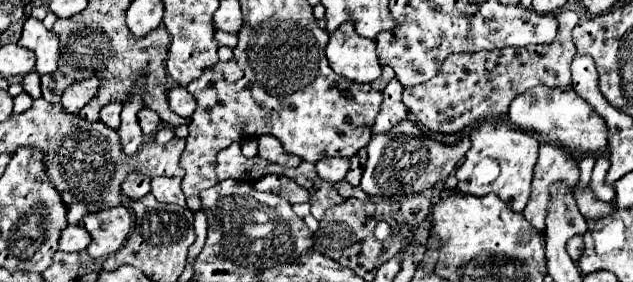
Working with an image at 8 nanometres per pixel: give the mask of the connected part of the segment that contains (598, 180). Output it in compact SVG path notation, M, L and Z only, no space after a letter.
M600 155L598 161L596 161L596 165L594 165L594 171L592 171L590 189L596 195L596 199L606 201L606 203L612 203L614 201L614 187L604 185L604 177L606 177L608 167L610 167L608 165L608 155Z

